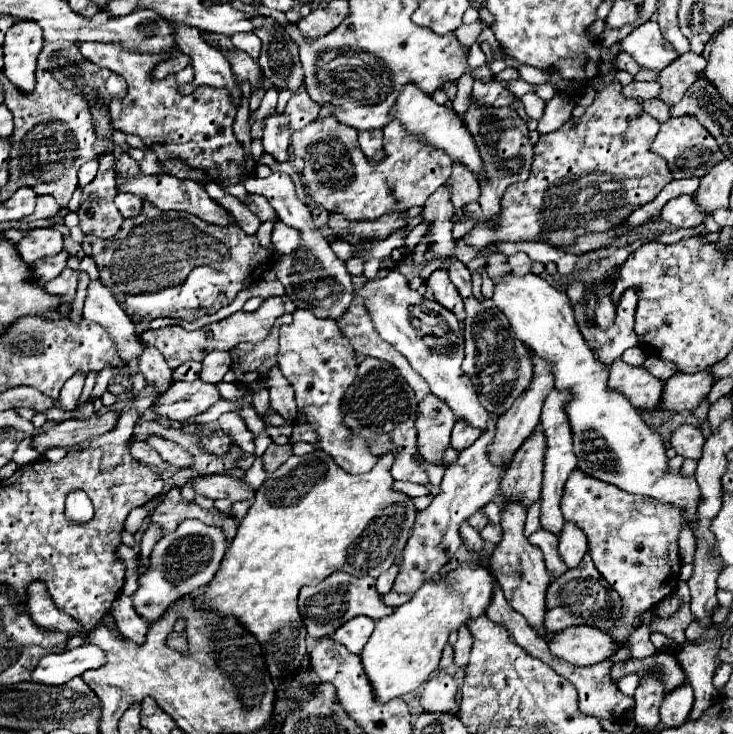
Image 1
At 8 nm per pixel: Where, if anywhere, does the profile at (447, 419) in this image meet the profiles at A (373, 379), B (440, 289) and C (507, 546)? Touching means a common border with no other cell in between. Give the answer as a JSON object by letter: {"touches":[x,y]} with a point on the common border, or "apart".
{"A":{"touches":[416,430]},"B":{"touches":[444,404]},"C":"apart"}

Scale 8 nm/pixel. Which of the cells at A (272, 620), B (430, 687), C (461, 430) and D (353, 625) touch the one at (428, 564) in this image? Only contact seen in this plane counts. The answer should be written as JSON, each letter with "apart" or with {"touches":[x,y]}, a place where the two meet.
{"A":{"touches":[409,536]},"B":"apart","C":{"touches":[471,444]},"D":"apart"}

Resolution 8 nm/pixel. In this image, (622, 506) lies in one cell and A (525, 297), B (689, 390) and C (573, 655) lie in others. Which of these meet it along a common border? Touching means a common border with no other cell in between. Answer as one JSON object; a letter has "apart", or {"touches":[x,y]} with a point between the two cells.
{"A":{"touches":[628,491]},"B":"apart","C":{"touches":[614,639]}}

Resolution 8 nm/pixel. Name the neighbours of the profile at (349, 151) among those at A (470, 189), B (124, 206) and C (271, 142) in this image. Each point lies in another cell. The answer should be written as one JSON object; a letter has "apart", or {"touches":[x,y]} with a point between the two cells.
{"A":{"touches":[451,171]},"B":"apart","C":{"touches":[290,142]}}

